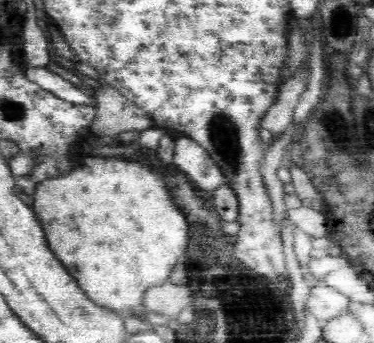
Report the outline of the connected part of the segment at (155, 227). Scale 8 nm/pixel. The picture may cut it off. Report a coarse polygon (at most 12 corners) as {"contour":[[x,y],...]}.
{"contour":[[91,155],[40,181],[49,249],[95,305],[144,291],[189,241],[163,177]]}

